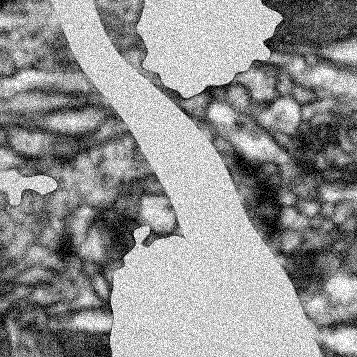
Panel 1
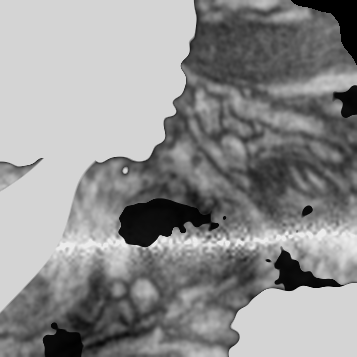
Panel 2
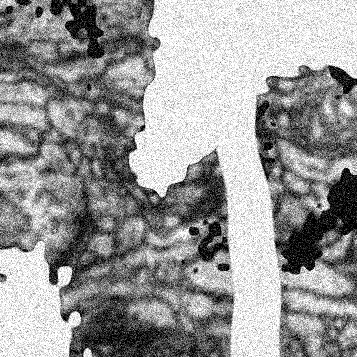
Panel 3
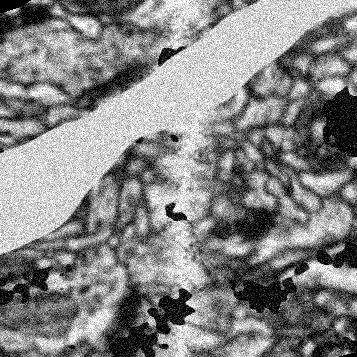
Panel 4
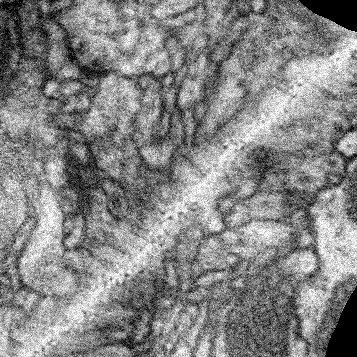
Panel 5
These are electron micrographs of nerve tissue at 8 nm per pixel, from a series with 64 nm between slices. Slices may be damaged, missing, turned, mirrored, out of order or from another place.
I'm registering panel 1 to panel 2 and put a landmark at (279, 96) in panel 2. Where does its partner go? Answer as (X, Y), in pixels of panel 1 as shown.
(344, 62)

